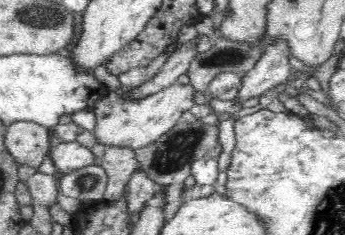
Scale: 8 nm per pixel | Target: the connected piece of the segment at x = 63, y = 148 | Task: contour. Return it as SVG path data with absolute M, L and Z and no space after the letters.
M76 140L50 146L47 152L48 158L52 160L52 166L56 168L55 176L58 178L74 170L99 163L92 151Z

